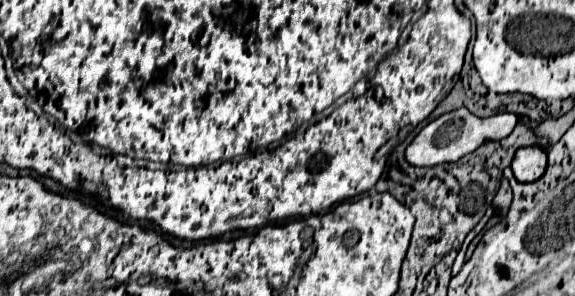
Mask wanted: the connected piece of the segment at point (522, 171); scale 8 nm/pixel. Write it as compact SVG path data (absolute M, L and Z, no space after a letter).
M538 146L518 148L512 160L512 172L518 182L536 182L546 170L546 152Z

